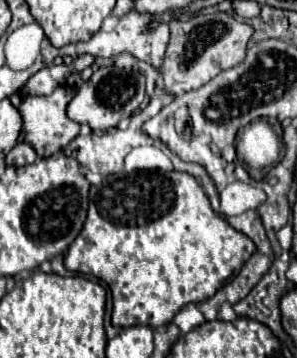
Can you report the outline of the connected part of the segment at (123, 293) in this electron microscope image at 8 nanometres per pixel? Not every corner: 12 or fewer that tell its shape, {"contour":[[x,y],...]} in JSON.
{"contour":[[185,172],[91,186],[65,268],[157,328],[255,252]]}

